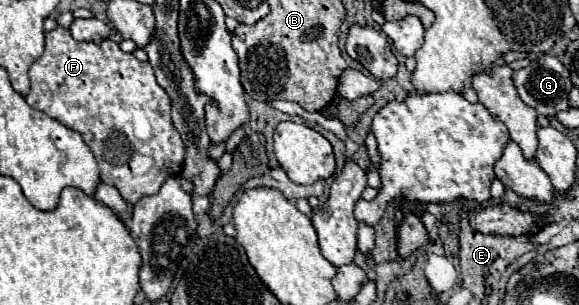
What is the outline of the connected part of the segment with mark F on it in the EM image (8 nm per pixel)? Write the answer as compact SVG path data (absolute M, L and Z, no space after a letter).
M57 27L45 35L45 53L31 65L29 79L31 91L25 101L33 109L47 113L65 127L77 131L99 163L101 181L115 187L127 203L135 205L141 197L155 195L165 179L181 175L185 145L171 121L171 99L155 81L153 67L141 63L133 53L123 53L115 41L75 41L69 29Z

